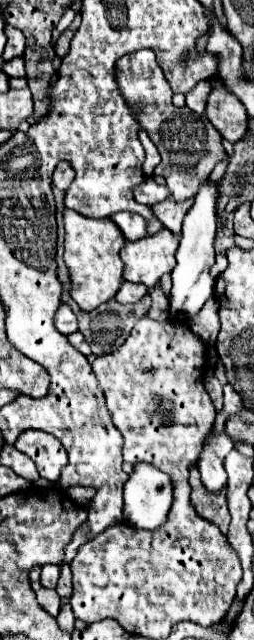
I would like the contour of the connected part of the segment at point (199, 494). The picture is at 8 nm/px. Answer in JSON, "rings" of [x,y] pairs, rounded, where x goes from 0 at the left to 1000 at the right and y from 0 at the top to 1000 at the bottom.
{"rings":[[[752,730],[752,786],[768,792],[768,798],[846,817],[878,833],[894,833],[909,805],[894,795],[894,783],[886,783],[886,764],[870,764],[862,770],[815,770],[815,764],[799,764],[799,755],[783,748],[783,736],[776,730]]]}

